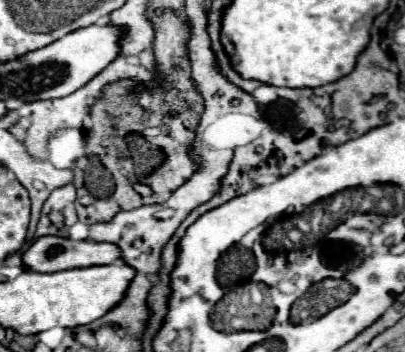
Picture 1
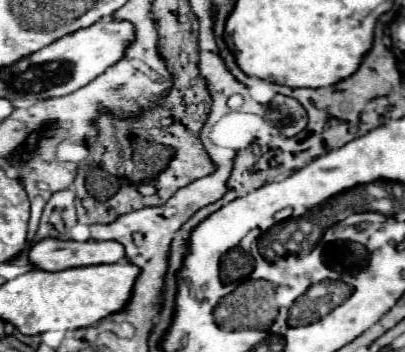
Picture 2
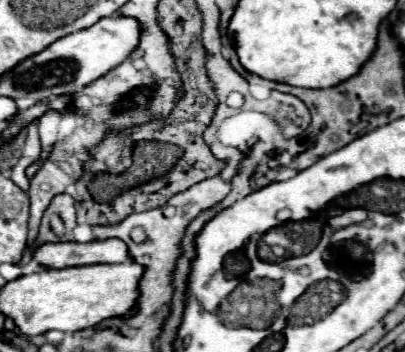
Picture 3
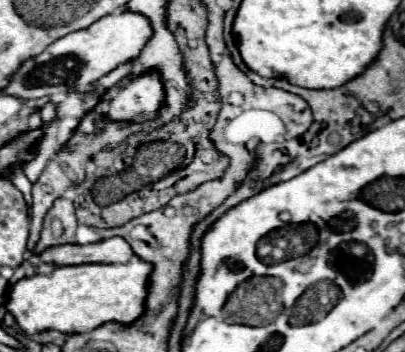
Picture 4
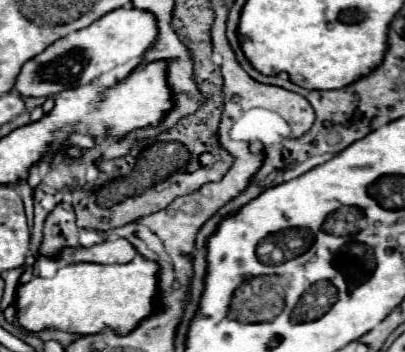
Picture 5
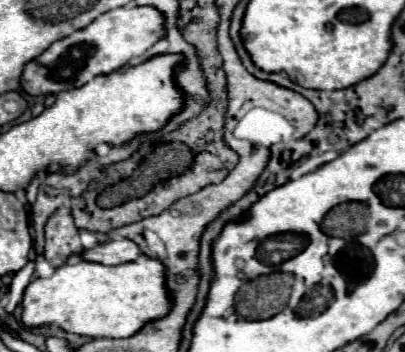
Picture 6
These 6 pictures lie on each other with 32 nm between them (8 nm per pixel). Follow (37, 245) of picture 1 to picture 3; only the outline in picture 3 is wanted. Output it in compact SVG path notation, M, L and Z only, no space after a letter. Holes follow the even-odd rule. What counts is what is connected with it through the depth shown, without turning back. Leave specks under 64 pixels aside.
M120 240L94 242L46 242L32 252L44 268L70 268L86 264L114 264L128 260L128 248Z

